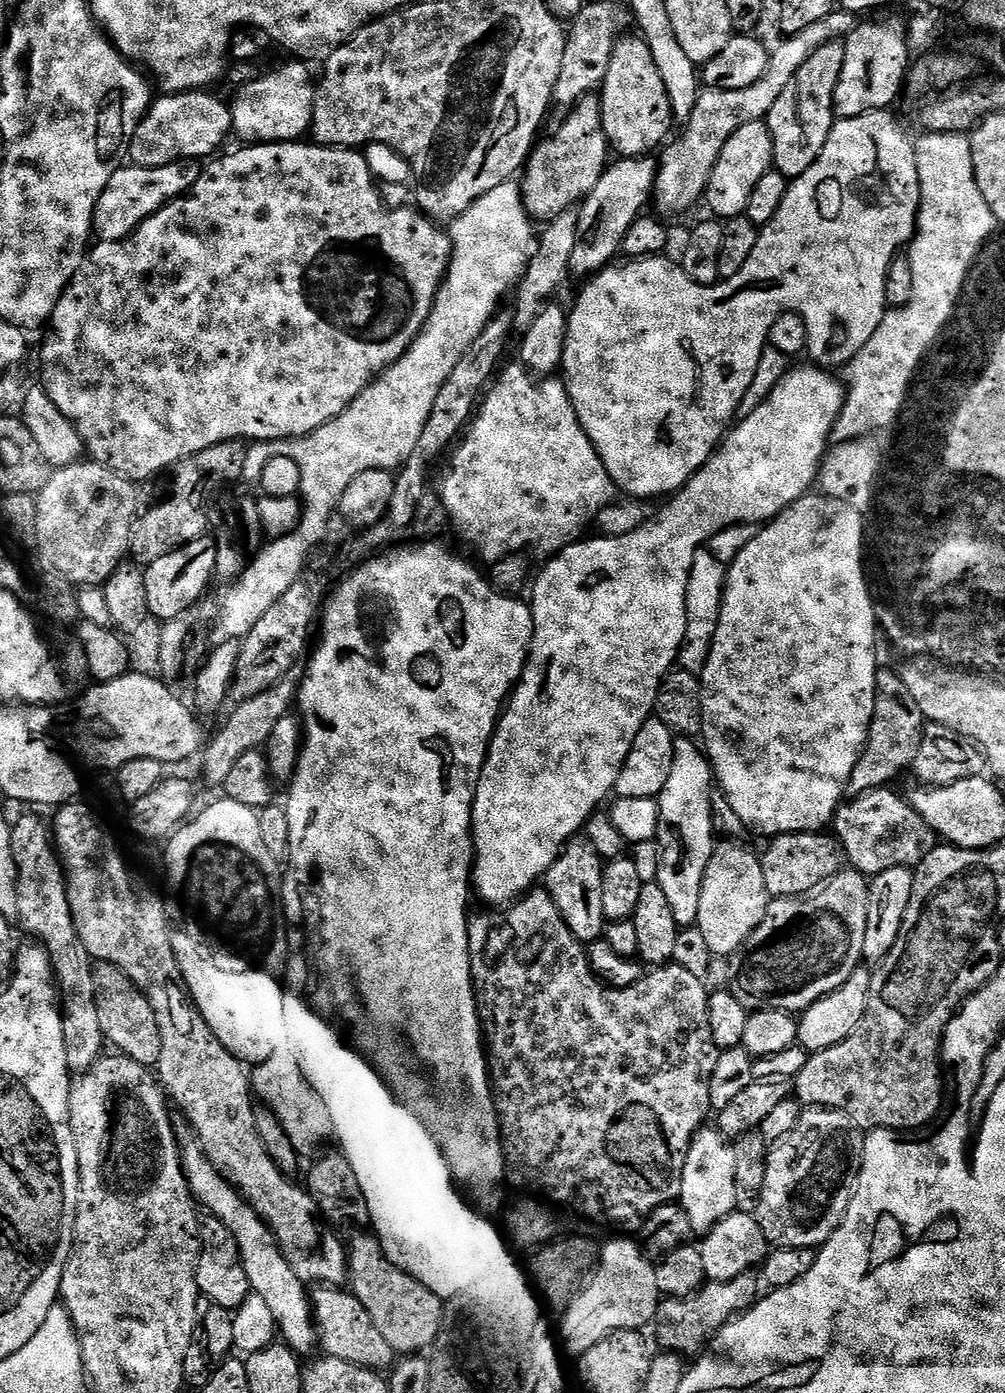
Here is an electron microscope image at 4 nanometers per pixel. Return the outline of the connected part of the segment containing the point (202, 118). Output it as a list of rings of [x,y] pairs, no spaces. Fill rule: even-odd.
[[[204,92],[176,94],[164,104],[160,112],[160,125],[148,136],[144,144],[145,168],[165,168],[181,162],[200,162],[212,156],[234,132],[232,110],[216,96]]]

